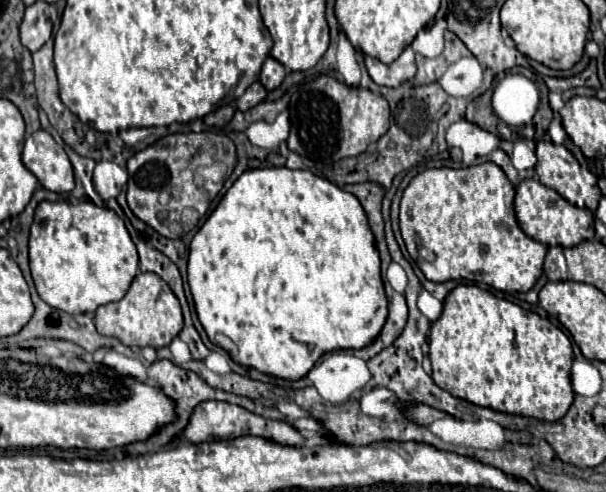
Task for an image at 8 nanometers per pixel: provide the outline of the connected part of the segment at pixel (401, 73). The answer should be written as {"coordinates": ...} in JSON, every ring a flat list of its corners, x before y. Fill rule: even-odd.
{"coordinates":[[407,47,393,63,385,65,375,57,365,55,365,67,369,77,377,83,377,85,385,85,385,87,399,87,403,81,413,79,417,67,415,67,415,53,411,47]]}

